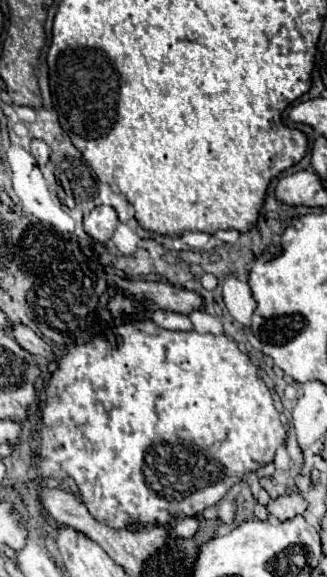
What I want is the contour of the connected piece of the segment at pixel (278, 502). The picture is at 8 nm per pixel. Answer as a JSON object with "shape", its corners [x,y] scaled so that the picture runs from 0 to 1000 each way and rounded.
{"shape":[[[890,854],[890,858],[859,858],[835,865],[817,875],[817,886],[847,896],[853,903],[884,903],[902,893],[927,893],[939,882],[939,868],[920,861],[920,854]]]}

